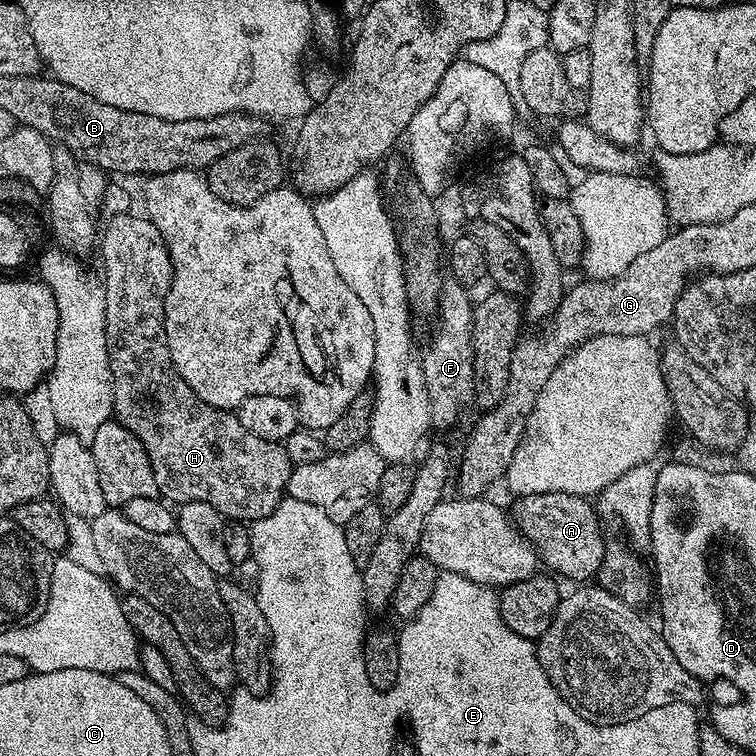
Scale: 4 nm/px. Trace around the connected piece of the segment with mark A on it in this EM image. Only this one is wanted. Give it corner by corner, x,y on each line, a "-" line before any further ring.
538,492
521,496
515,502
515,527
536,547
545,569
553,568
548,570
561,572
568,580
576,580
572,582
588,582
591,576
592,579
599,577
606,535
600,529
601,513
591,499
571,496
568,492

